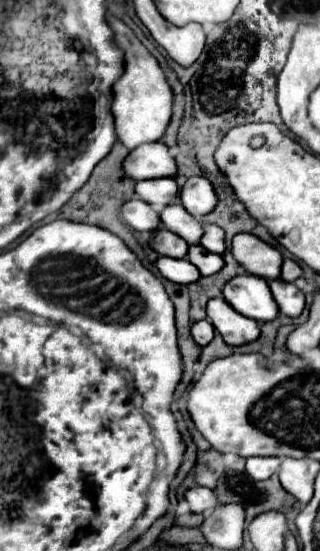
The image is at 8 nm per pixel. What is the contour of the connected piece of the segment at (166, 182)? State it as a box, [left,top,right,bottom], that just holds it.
[134,177,178,209]

